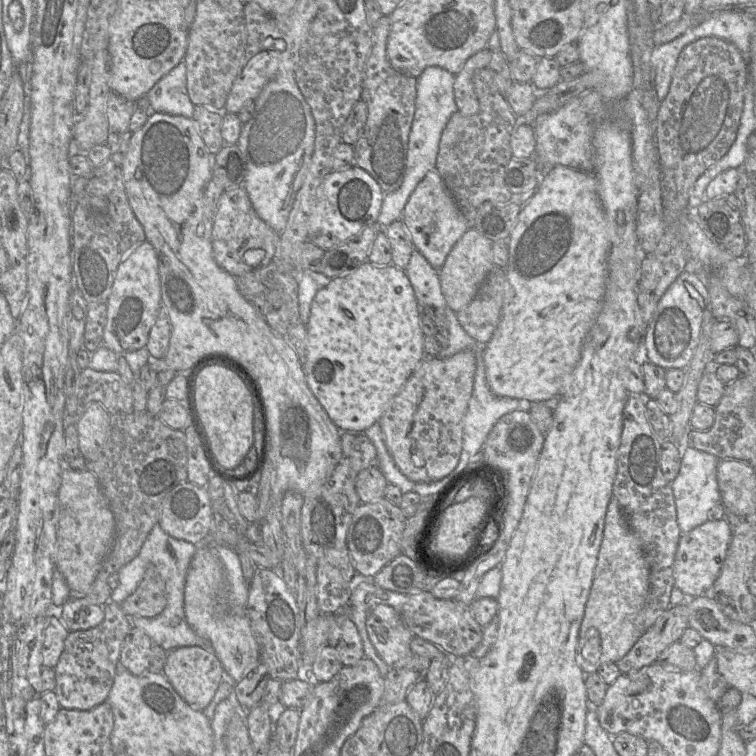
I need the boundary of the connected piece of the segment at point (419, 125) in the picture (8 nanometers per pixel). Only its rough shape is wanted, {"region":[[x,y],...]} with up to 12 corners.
{"region":[[436,66],[417,78],[401,186],[385,193],[377,224],[402,220],[411,194],[436,168],[456,112],[455,75]]}

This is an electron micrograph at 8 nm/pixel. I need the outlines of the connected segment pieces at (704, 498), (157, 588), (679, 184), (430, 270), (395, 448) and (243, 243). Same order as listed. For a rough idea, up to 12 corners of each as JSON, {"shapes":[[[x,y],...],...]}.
{"shapes":[[[681,447],[672,481],[677,523],[686,533],[721,502],[720,459]],[[149,565],[121,604],[128,617],[154,618],[165,609],[165,582]],[[709,36],[680,53],[655,123],[664,233],[632,340],[687,270],[696,180],[734,143],[748,69]],[[414,249],[405,273],[420,308],[447,308],[439,270]],[[475,354],[426,356],[378,421],[413,482],[454,470]],[[243,186],[213,217],[216,263],[234,277],[274,259],[280,235]]]}

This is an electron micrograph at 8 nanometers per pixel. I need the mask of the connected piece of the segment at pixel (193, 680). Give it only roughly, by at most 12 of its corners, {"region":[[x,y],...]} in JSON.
{"region":[[213,650],[168,651],[163,674],[203,711],[226,677]]}

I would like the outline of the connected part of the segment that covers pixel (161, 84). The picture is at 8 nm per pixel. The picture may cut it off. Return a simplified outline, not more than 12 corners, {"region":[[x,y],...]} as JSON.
{"region":[[183,61],[146,96],[154,112],[193,117]]}

